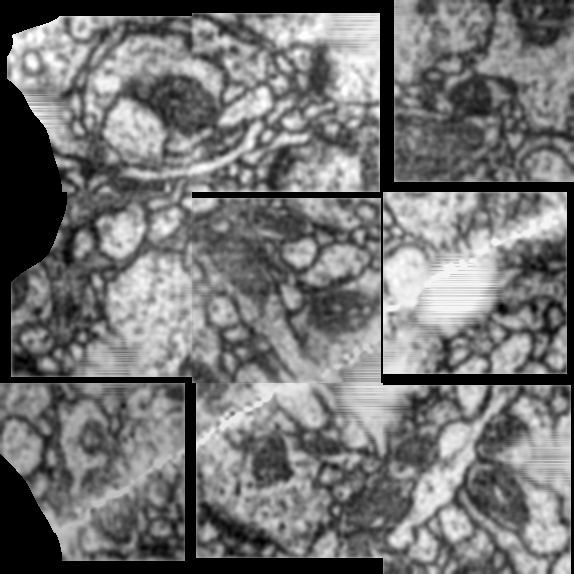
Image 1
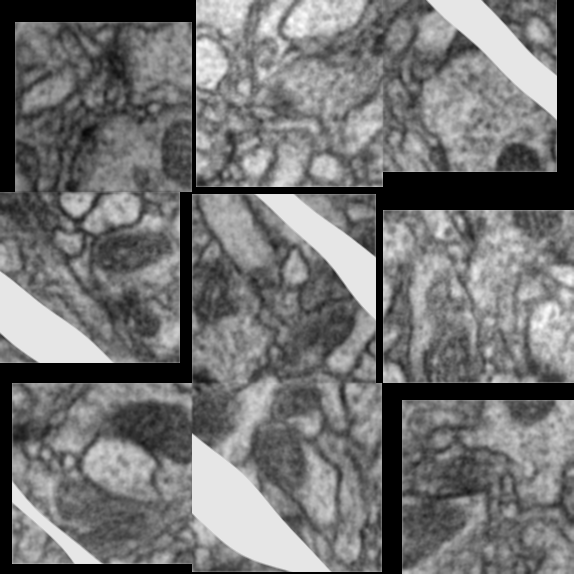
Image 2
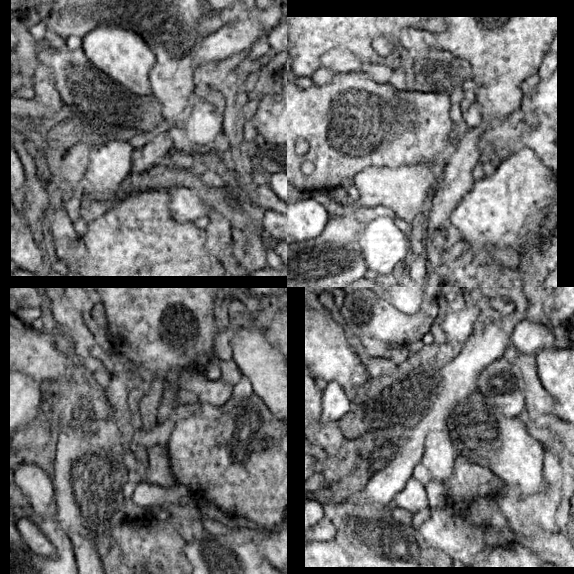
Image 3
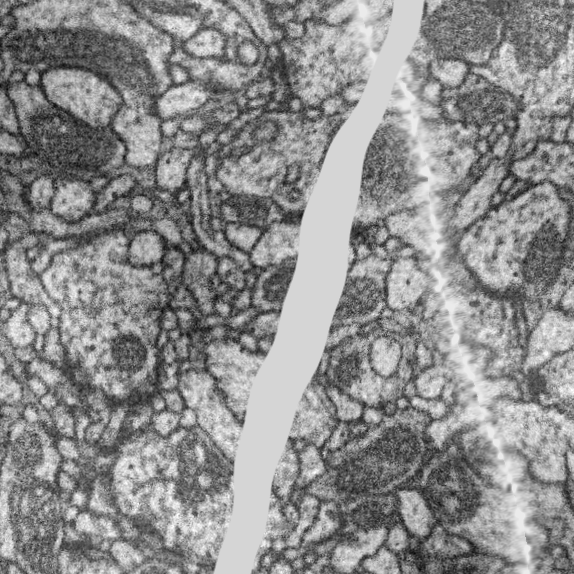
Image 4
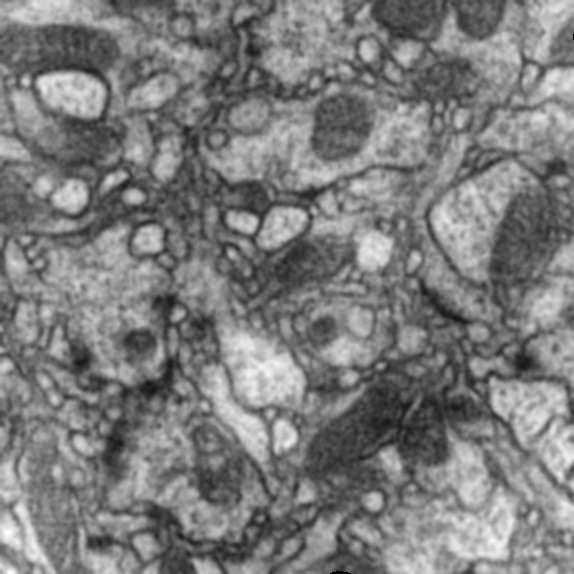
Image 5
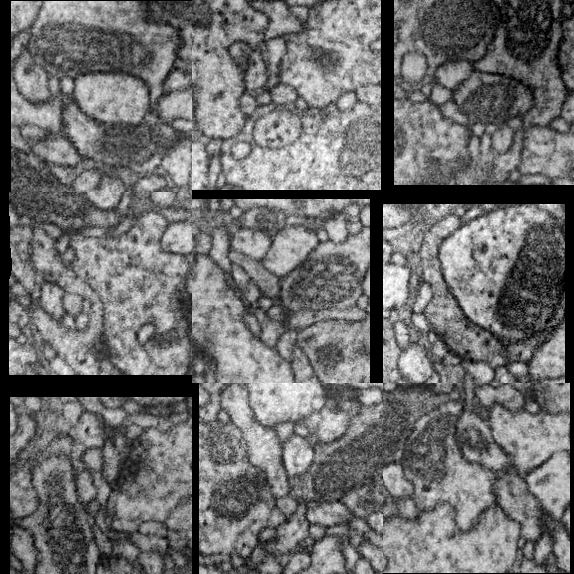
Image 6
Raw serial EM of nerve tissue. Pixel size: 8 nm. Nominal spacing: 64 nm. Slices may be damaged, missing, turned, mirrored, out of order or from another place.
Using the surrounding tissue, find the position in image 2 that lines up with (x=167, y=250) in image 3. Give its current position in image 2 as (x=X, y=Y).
(x=503, y=104)

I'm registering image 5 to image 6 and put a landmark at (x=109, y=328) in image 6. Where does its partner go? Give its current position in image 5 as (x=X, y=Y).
(x=87, y=333)

